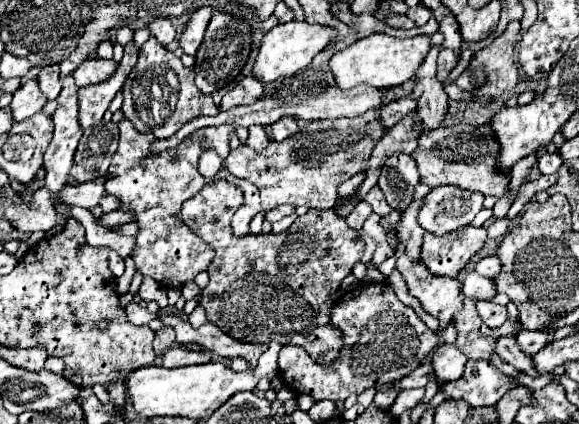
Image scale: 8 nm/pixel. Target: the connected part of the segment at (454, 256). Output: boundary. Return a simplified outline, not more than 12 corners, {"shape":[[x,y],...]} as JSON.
{"shape":[[483,228],[473,238],[425,232],[421,258],[437,276],[457,278],[483,248]]}

